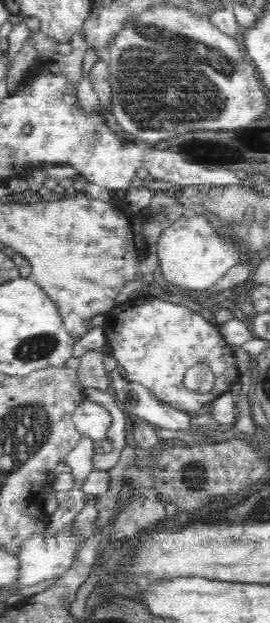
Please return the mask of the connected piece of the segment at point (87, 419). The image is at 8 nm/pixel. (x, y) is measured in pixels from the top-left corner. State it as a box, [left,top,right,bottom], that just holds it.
[72,397,113,443]

